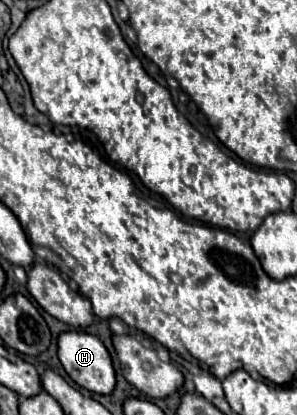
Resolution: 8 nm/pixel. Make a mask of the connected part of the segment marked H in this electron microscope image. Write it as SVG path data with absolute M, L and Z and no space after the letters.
M65 332L59 336L59 360L65 368L65 372L73 378L73 382L89 392L109 396L115 390L115 368L111 354L103 346L103 342L97 336L85 334L85 332Z

